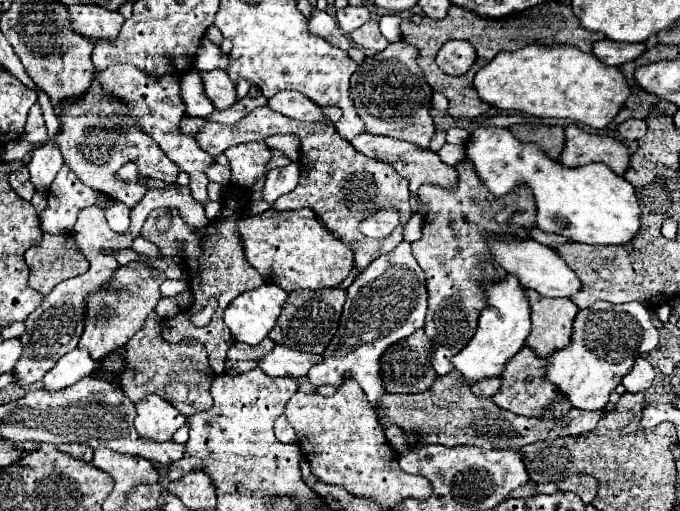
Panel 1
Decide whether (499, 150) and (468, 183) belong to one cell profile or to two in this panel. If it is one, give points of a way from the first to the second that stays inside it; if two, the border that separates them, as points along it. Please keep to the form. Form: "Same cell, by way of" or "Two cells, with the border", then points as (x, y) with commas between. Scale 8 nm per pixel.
Two cells, with the border (466, 158), (468, 161), (471, 161), (477, 177), (493, 197), (506, 197), (518, 188), (527, 186), (535, 200), (535, 227)

